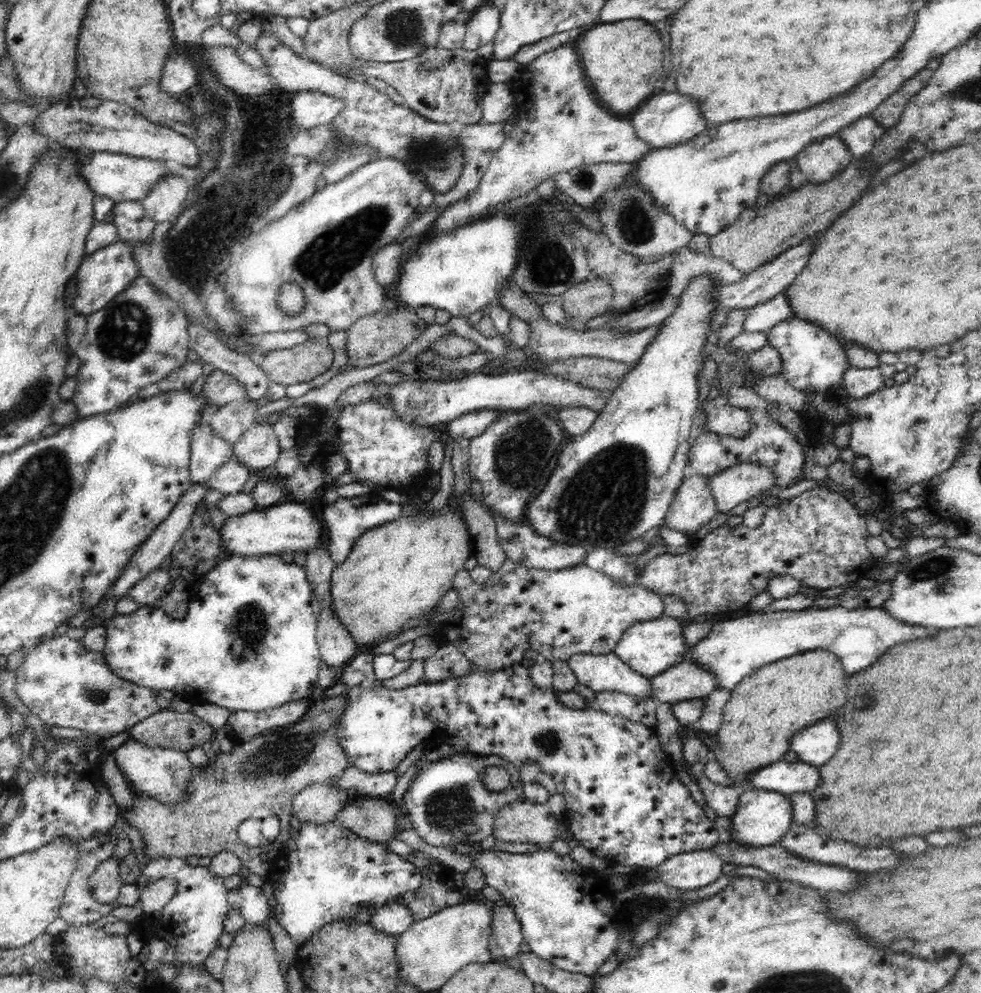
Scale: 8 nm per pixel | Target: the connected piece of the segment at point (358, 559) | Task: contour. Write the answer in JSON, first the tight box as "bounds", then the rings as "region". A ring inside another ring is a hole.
{"bounds":[330,506,473,650],"region":[[[448,506],[443,513],[413,512],[398,520],[366,531],[354,544],[348,560],[338,564],[330,576],[330,597],[334,615],[354,637],[360,650],[375,646],[376,640],[387,640],[401,633],[410,619],[428,615],[448,592],[459,570],[464,569],[466,560],[473,556],[473,538],[460,510]]]}

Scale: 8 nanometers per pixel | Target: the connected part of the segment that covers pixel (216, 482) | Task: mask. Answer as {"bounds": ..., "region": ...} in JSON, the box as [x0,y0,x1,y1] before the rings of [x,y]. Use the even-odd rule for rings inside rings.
{"bounds":[206,457,251,495],"region":[[[232,457],[231,460],[214,470],[206,485],[209,489],[225,495],[236,494],[242,492],[242,486],[246,484],[250,471],[251,469]]]}

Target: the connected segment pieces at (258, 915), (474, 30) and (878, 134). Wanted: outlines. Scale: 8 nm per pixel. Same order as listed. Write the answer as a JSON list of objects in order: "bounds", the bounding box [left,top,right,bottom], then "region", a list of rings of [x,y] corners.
[{"bounds":[227,881,270,924],"region":[[[244,881],[238,888],[229,890],[227,899],[231,908],[237,910],[246,923],[263,924],[270,918],[268,899],[261,887]]]},{"bounds":[462,1,502,52],"region":[[[493,1],[480,5],[466,22],[467,31],[462,49],[475,52],[480,46],[493,42],[500,28],[501,14],[502,10]]]},{"bounds":[838,115,886,159],"region":[[[868,115],[841,128],[838,135],[854,158],[861,159],[869,154],[878,139],[882,138],[886,129],[877,120],[874,120],[871,115]]]}]

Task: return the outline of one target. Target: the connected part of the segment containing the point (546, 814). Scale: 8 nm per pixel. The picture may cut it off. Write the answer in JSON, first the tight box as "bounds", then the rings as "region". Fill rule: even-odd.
{"bounds":[492,802,558,847],"region":[[[511,802],[496,813],[492,839],[548,847],[558,837],[558,819],[547,803]]]}

